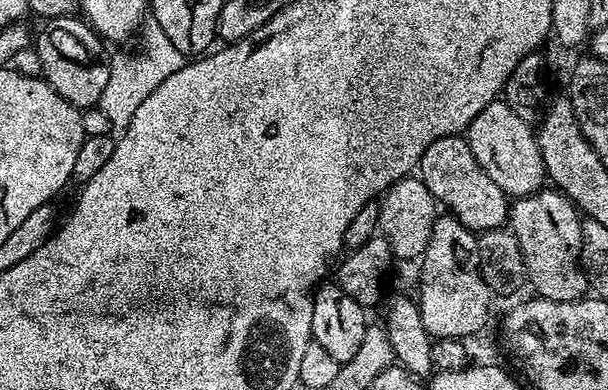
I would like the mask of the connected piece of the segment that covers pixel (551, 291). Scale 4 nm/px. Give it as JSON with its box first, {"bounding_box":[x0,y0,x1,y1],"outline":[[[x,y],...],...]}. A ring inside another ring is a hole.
{"bounding_box":[508,188,587,302],"outline":[[[543,188],[537,194],[513,199],[508,210],[508,226],[520,244],[520,252],[526,265],[526,276],[529,285],[534,285],[533,293],[537,297],[557,302],[574,302],[587,293],[586,277],[578,263],[582,243],[582,218],[574,203],[565,194],[554,188]]]}

